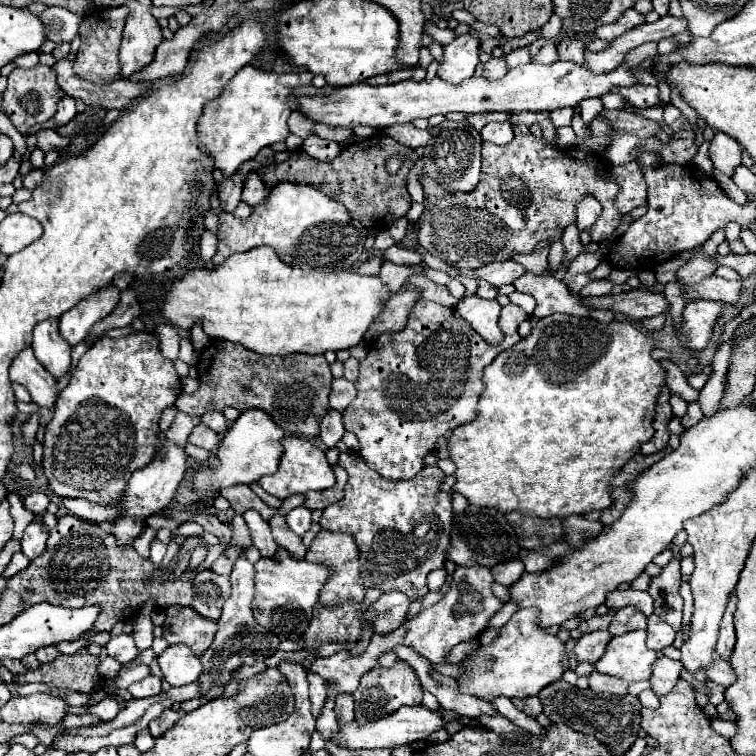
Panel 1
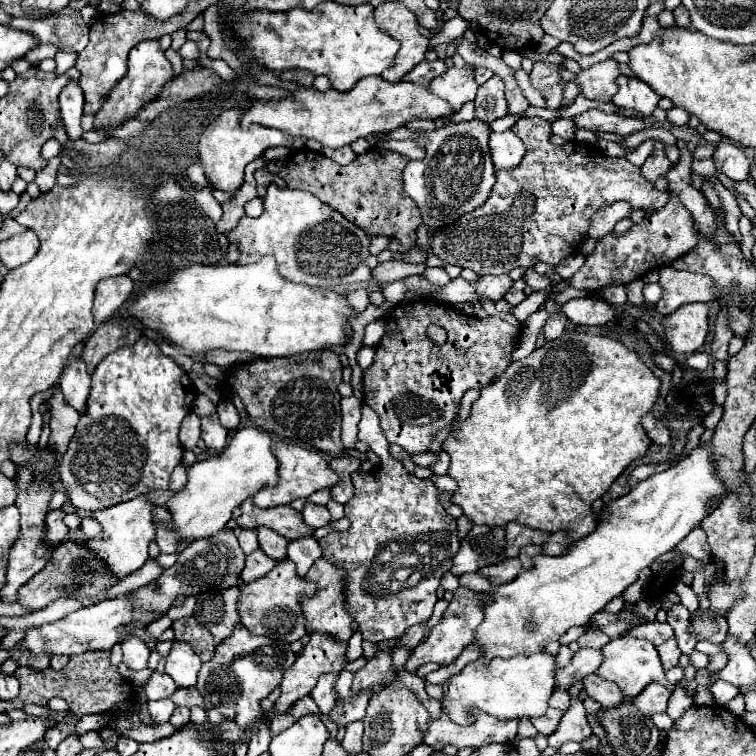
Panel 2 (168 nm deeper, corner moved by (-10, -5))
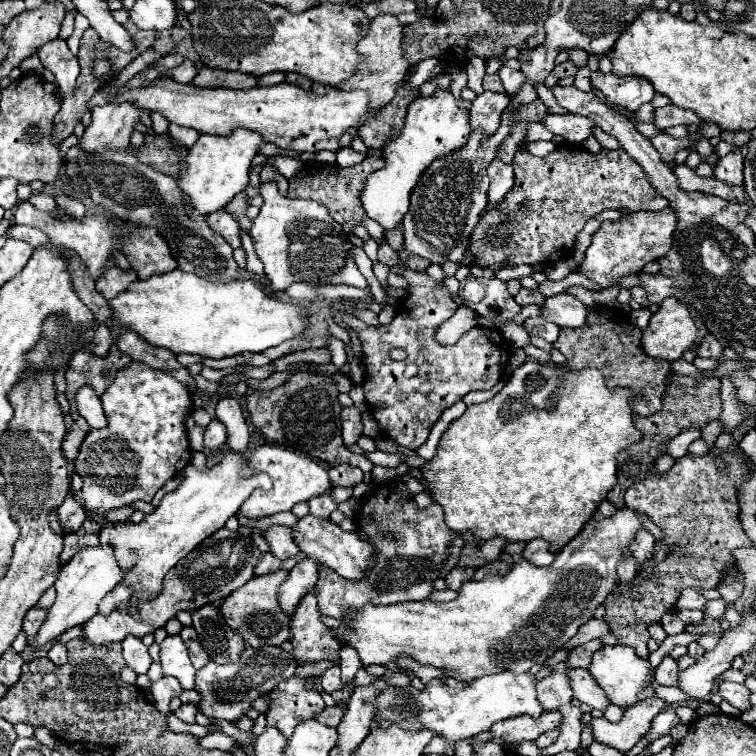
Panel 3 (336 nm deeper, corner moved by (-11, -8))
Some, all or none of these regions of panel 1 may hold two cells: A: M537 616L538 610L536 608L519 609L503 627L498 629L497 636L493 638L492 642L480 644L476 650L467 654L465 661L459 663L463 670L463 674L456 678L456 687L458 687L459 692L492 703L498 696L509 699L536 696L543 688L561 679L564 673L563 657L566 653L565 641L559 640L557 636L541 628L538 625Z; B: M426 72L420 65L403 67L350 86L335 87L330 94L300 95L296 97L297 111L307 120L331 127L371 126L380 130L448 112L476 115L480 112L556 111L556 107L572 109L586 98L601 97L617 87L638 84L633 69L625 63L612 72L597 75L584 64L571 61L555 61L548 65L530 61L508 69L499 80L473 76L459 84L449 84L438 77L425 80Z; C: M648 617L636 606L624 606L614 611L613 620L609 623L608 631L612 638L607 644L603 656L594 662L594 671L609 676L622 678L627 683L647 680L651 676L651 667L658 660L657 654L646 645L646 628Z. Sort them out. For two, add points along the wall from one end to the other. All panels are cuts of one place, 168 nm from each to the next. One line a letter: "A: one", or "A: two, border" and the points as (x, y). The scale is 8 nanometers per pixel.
A: one
B: two, border (424, 80), (409, 79), (385, 84), (365, 82)
C: two, border (645, 630), (625, 631), (612, 636)

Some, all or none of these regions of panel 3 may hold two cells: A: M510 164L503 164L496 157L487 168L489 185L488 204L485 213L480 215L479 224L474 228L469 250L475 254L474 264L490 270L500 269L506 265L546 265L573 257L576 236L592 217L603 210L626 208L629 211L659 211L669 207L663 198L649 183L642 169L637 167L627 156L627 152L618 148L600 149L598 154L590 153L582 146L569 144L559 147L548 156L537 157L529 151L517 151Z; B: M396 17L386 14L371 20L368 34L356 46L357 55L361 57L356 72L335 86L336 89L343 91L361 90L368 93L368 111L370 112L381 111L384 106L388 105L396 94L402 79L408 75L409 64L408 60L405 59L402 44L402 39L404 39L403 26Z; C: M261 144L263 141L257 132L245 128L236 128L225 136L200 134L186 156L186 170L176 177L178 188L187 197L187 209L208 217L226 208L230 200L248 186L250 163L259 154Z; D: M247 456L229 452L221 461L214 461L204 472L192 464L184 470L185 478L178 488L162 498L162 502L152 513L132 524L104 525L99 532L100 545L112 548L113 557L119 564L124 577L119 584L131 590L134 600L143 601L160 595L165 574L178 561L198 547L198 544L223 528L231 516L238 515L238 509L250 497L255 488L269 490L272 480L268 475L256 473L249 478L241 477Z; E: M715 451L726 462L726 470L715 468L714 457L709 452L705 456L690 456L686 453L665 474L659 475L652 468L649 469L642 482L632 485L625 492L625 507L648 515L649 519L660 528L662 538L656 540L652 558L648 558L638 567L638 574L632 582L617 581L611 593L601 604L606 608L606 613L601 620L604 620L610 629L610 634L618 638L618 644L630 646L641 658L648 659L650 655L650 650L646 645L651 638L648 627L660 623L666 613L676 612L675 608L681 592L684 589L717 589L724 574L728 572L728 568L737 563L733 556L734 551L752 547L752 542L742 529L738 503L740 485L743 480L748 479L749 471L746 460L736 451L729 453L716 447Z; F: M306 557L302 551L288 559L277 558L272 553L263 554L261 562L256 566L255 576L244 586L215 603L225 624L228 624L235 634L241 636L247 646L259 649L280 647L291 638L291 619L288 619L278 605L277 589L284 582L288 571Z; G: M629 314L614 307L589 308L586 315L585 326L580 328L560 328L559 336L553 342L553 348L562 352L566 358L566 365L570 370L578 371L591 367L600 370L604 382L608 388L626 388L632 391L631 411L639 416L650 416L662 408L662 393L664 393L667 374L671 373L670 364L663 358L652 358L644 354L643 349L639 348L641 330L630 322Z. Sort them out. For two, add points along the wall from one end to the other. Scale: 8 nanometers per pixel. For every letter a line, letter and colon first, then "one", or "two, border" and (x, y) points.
A: two, border (510, 163), (514, 179), (513, 184), (502, 201), (488, 213), (485, 213)
B: one
C: one
D: one
E: one
F: two, border (287, 571), (275, 569), (267, 573), (255, 575)
G: one

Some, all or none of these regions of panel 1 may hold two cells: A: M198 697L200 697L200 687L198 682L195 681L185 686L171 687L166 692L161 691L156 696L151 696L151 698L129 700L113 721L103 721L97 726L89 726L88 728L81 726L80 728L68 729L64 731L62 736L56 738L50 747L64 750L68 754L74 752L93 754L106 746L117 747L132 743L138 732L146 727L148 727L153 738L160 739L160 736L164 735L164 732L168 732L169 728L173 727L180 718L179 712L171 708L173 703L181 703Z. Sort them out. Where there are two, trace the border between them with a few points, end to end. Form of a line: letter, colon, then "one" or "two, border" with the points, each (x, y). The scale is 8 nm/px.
A: two, border (170, 708), (166, 708), (148, 726)

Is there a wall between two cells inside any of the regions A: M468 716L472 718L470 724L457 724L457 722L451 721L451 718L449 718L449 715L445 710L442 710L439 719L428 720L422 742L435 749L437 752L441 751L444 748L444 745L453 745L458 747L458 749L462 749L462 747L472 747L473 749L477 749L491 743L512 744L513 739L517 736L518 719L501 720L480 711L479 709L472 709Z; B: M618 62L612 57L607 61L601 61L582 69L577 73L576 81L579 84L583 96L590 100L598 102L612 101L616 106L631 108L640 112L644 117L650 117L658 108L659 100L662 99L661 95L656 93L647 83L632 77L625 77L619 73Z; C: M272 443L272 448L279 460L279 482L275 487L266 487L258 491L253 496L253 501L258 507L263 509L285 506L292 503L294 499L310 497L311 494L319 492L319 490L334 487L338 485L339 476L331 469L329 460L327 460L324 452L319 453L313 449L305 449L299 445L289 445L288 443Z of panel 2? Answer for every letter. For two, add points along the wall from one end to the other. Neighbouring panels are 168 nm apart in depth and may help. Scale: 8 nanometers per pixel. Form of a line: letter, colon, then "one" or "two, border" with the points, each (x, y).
A: one
B: two, border (621, 75), (615, 80), (617, 90), (611, 98), (612, 100)
C: one

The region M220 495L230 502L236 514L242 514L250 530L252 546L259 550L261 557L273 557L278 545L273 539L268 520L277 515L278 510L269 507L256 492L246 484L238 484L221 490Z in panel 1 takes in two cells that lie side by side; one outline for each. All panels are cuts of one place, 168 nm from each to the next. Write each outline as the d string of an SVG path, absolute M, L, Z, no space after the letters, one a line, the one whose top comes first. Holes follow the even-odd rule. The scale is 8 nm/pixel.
M238 484L230 488L221 490L220 495L230 502L230 508L235 510L236 514L244 514L247 510L256 510L263 520L271 520L273 515L277 515L278 510L269 507L256 492L246 484Z
M247 510L242 515L250 530L252 546L259 550L261 557L273 557L276 554L278 545L273 539L268 521L263 520L256 510Z

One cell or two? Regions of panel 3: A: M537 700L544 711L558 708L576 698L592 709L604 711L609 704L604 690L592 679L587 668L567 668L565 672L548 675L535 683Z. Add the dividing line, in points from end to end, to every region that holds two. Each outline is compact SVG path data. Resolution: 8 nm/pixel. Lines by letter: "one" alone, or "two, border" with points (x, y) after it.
A: two, border (565, 672), (568, 679), (568, 687), (573, 696)

